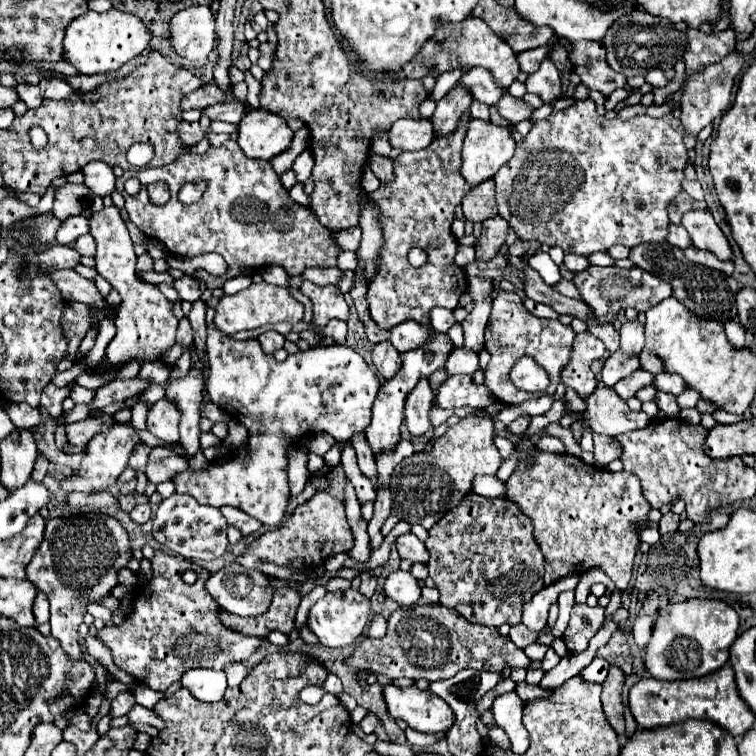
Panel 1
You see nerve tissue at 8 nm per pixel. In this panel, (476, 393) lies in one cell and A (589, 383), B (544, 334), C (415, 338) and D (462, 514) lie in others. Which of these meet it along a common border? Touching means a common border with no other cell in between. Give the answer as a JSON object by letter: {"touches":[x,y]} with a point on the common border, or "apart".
{"A":"apart","B":{"touches":[490,393]},"C":"apart","D":"apart"}

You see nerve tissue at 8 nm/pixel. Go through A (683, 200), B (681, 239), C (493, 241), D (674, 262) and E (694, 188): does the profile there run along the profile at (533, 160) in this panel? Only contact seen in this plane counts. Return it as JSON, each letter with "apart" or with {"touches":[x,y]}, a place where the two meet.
{"A":{"touches":[668,207]},"B":{"touches":[668,231]},"C":{"touches":[504,219]},"D":{"touches":[647,242]},"E":{"touches":[680,184]}}

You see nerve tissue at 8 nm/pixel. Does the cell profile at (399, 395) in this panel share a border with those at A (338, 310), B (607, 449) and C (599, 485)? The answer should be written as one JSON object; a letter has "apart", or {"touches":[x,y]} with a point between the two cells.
{"A":"apart","B":"apart","C":"apart"}

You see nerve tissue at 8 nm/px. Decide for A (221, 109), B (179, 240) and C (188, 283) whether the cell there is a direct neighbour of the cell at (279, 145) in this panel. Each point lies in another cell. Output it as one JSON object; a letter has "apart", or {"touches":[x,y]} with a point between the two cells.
{"A":{"touches":[244,115]},"B":{"touches":[250,157]},"C":"apart"}

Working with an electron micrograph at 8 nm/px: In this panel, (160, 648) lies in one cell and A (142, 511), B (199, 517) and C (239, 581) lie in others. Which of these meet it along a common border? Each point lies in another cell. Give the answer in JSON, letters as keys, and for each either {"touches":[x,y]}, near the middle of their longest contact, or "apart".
{"A":"apart","B":{"touches":[183,557]},"C":{"touches":[209,593]}}

